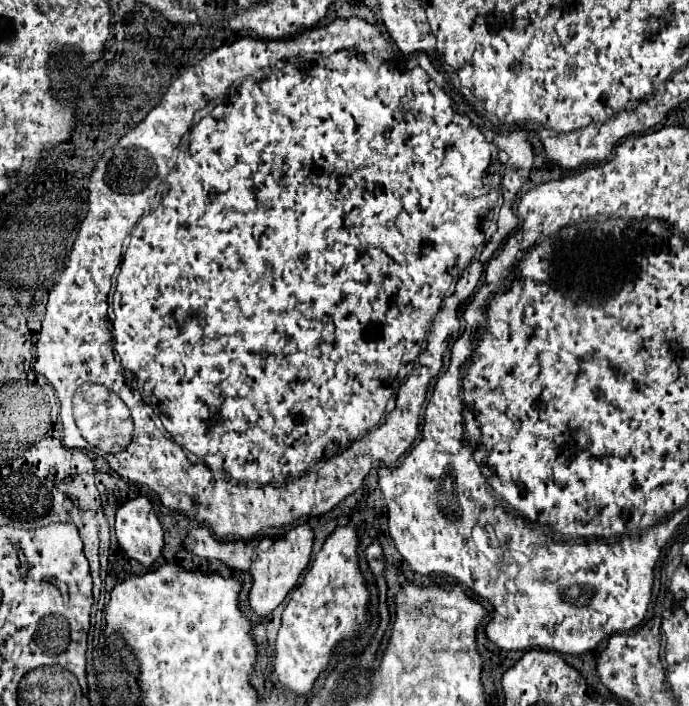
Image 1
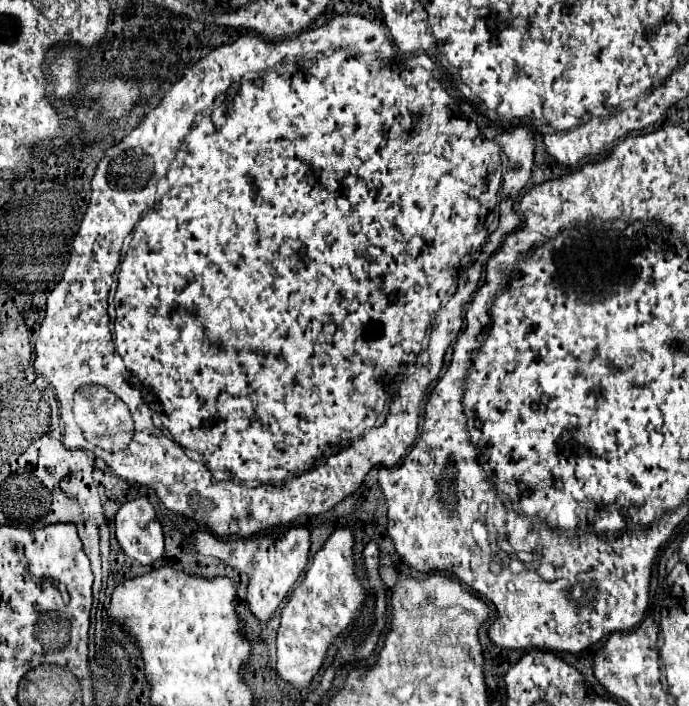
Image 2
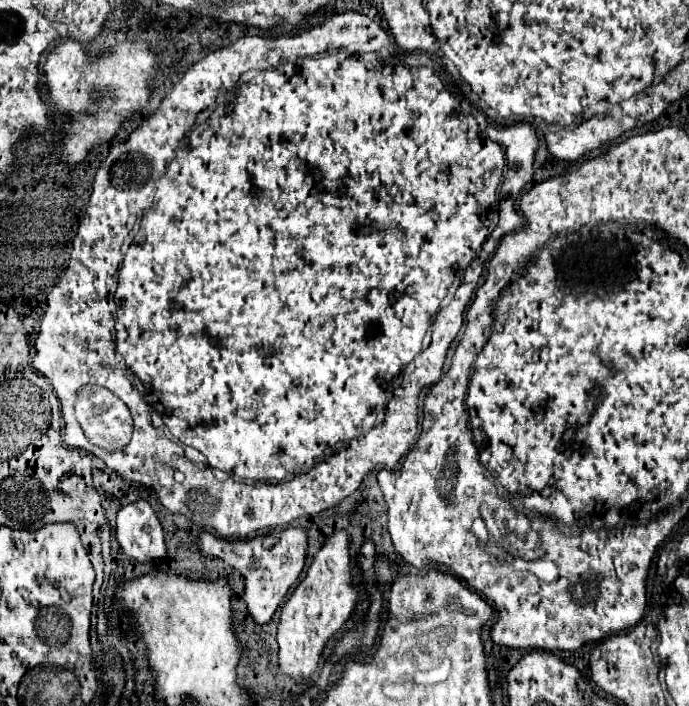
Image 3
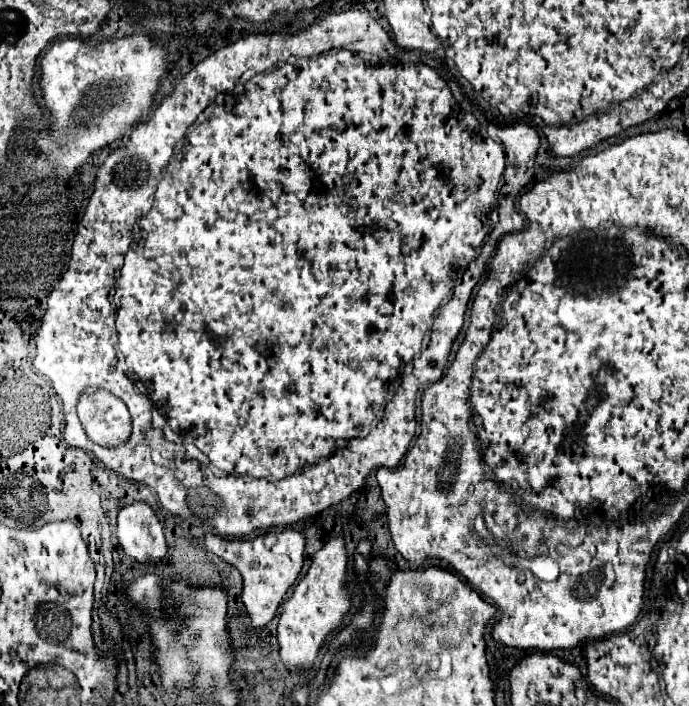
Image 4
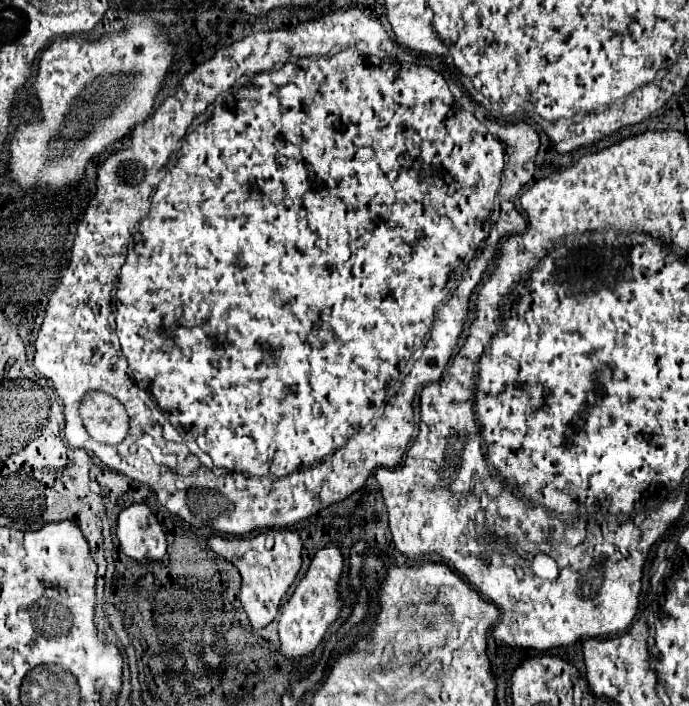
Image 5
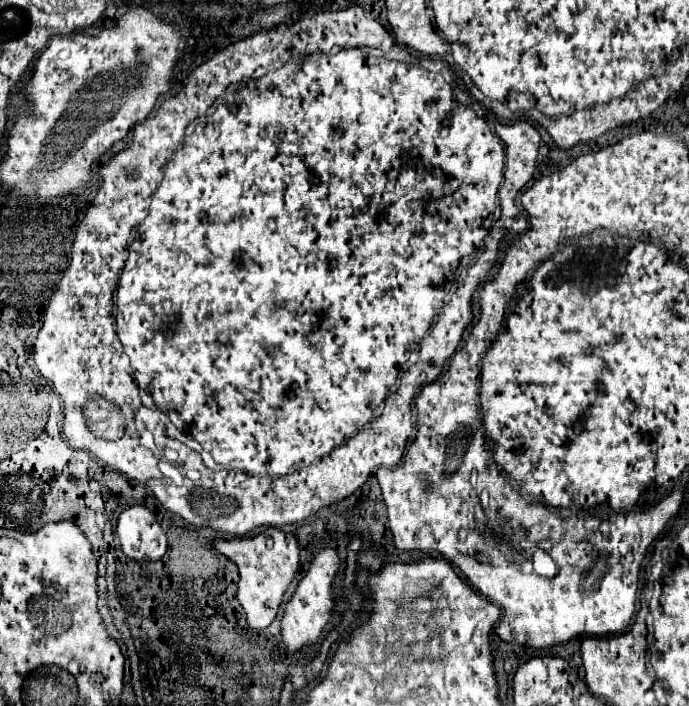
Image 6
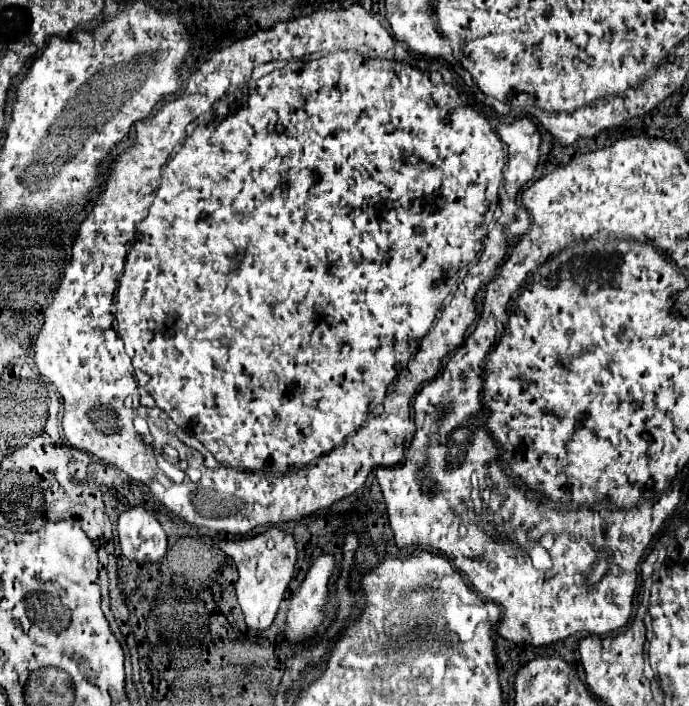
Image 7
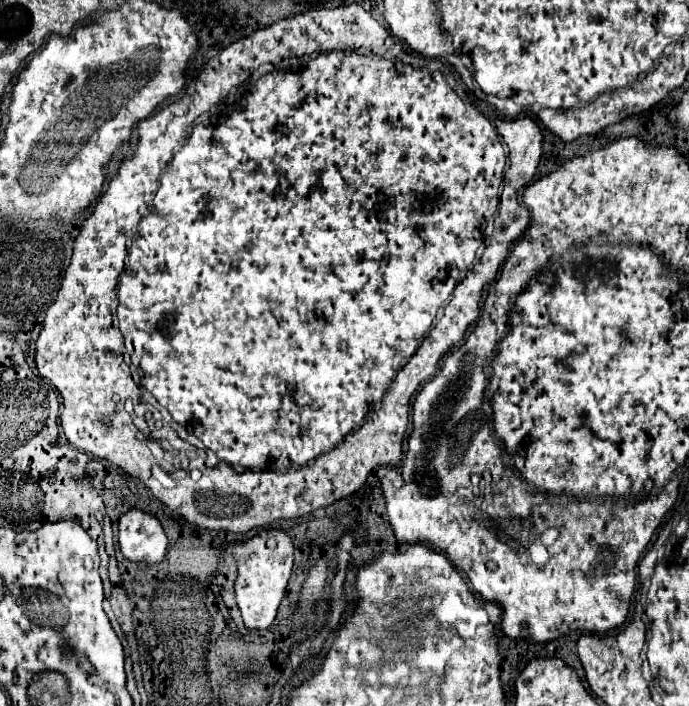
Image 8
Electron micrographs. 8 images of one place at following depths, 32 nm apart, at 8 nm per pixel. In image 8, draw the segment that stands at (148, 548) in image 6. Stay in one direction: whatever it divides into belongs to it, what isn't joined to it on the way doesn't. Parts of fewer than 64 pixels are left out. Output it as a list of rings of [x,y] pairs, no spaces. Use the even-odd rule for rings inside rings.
[[[132,508],[118,520],[120,550],[132,562],[158,564],[166,554],[166,534],[152,514]]]

